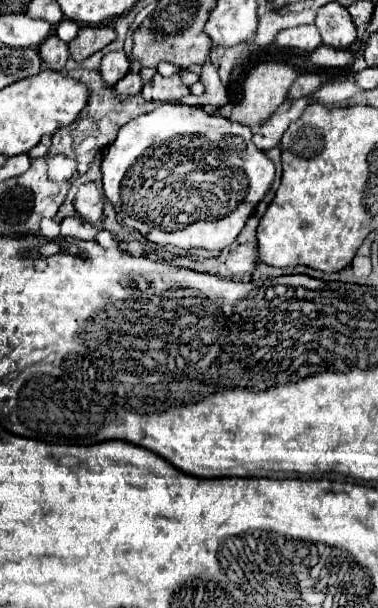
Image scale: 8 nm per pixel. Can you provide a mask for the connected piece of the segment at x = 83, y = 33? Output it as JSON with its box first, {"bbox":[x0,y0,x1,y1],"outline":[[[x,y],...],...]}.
{"bbox":[69,26,117,62],"outline":[[[81,26],[77,36],[69,42],[69,54],[75,62],[83,62],[91,54],[105,48],[109,42],[117,38],[113,28],[93,28],[93,26]]]}

